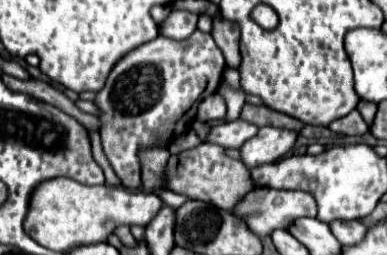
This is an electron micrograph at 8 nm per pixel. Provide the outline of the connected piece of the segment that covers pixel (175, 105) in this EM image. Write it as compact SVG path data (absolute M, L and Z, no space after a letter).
M200 30L184 42L158 36L130 50L114 64L104 88L96 92L94 104L100 110L104 154L126 188L136 190L140 186L140 150L160 148L180 136L176 134L176 124L190 108L194 122L198 98L218 90L224 66L224 56L214 38Z

